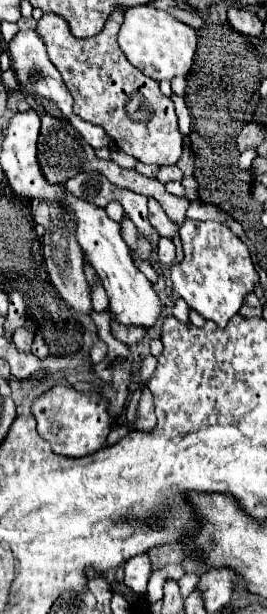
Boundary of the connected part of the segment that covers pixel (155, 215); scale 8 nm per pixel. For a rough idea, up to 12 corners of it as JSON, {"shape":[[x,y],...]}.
{"shape":[[149,200],[149,222],[159,236],[173,238],[179,226],[161,204]]}

